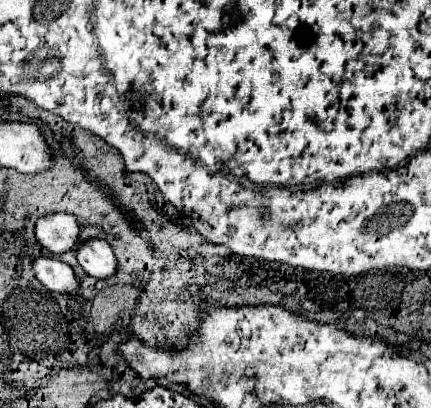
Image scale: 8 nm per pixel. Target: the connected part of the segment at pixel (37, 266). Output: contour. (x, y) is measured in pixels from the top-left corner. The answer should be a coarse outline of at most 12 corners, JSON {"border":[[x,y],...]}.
{"border":[[34,258],[34,276],[56,292],[74,292],[74,270],[56,258]]}

